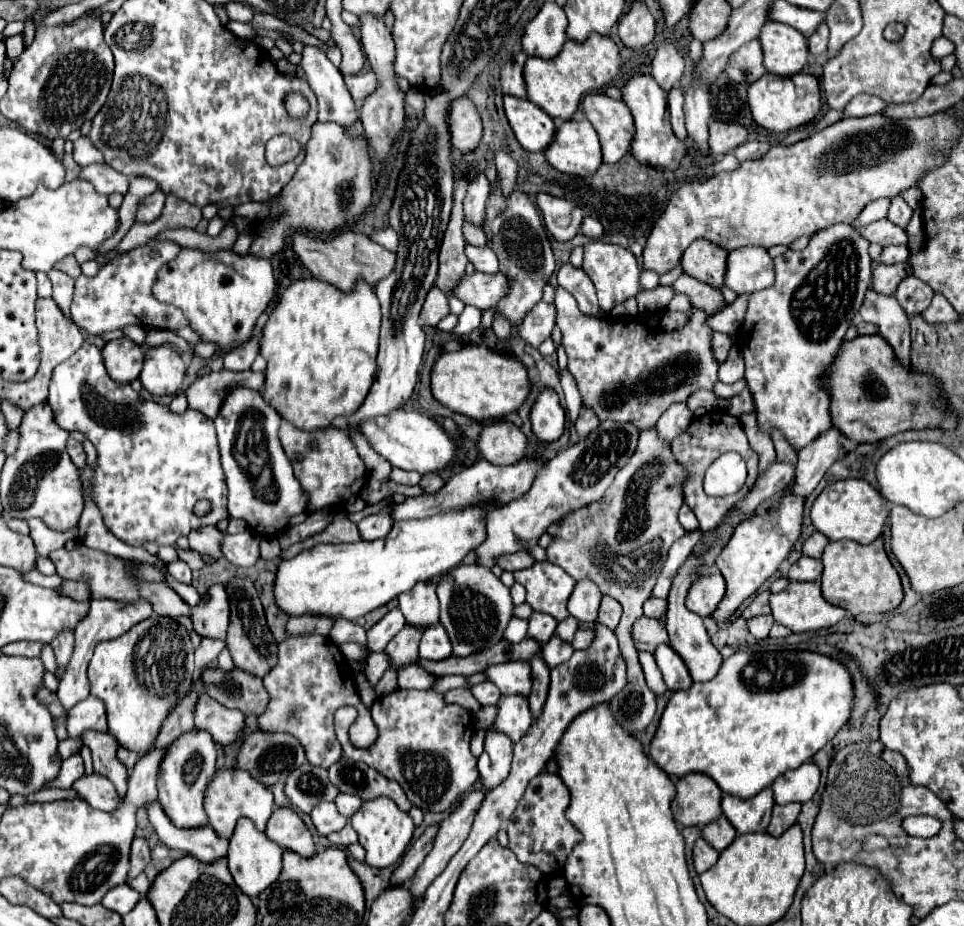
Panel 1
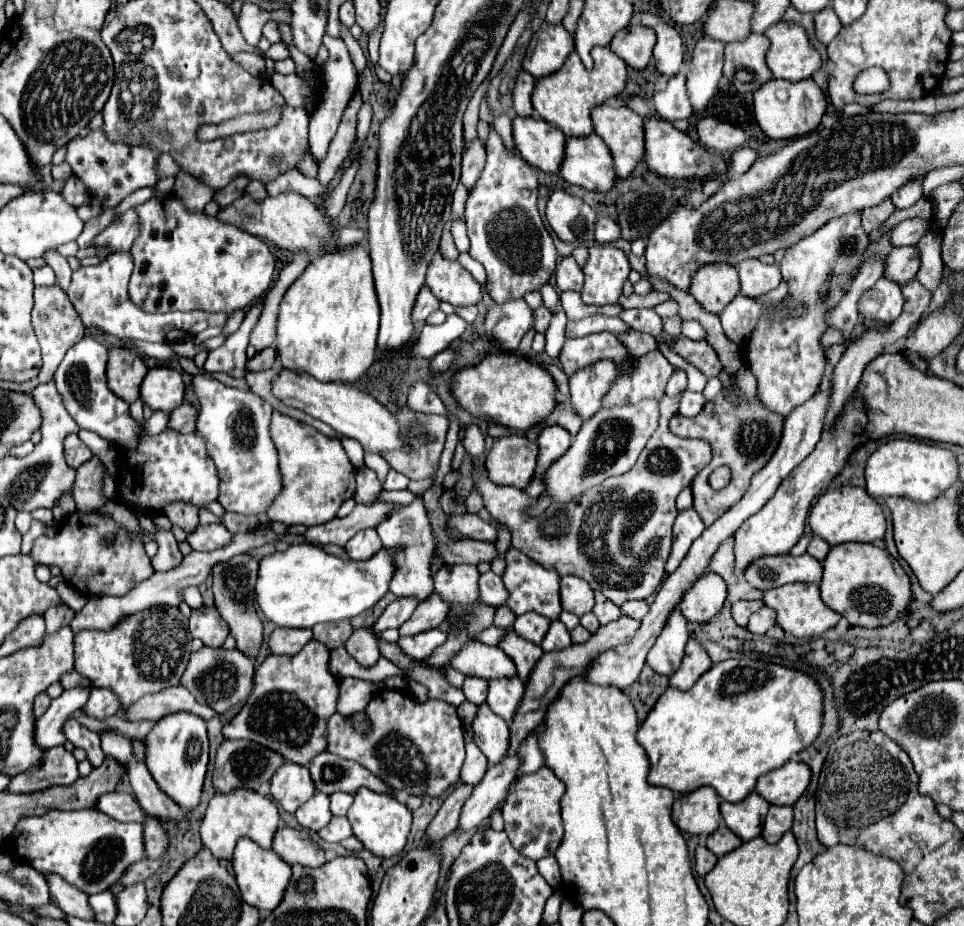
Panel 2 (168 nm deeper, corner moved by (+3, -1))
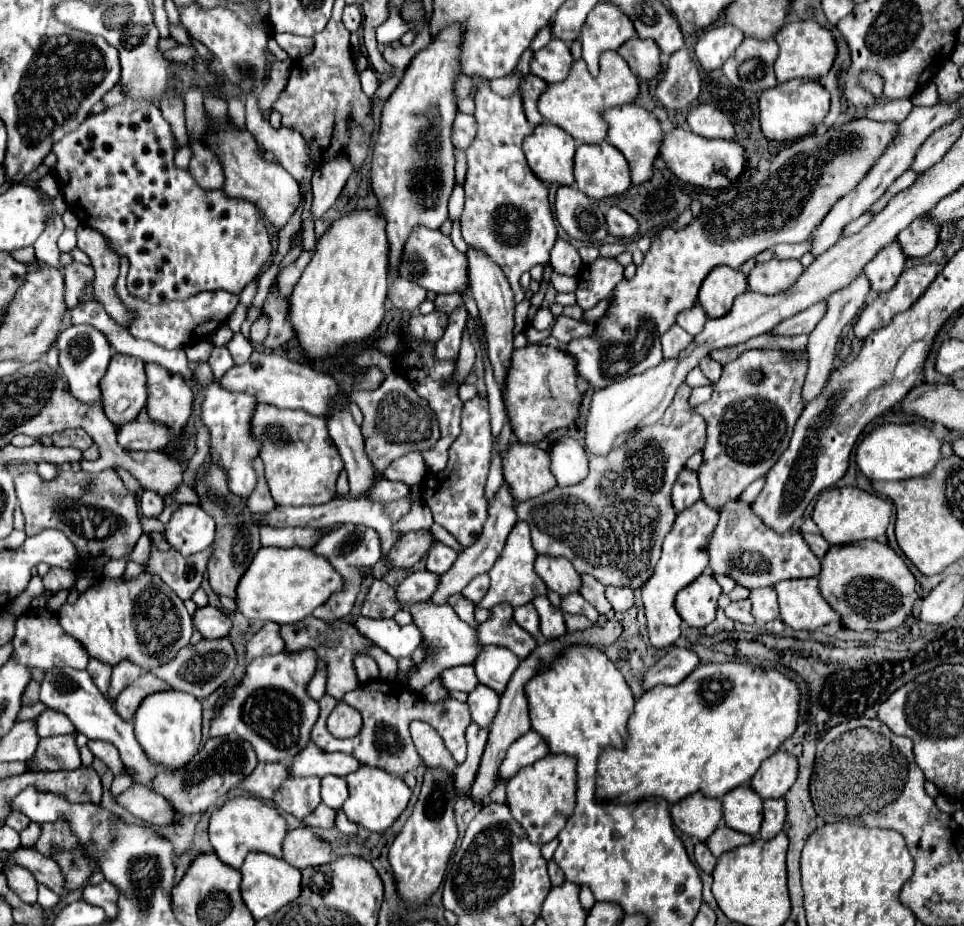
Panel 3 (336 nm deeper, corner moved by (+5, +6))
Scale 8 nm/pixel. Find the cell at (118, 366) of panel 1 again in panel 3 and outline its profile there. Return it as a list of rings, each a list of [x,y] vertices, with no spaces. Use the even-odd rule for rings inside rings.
[[[116,353],[100,381],[100,391],[104,413],[116,427],[134,421],[148,399],[144,361]]]

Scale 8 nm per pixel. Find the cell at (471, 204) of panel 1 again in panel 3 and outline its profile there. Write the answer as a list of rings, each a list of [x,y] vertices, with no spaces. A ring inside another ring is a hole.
[[[456,113],[452,125],[452,143],[460,149],[466,149],[472,143],[474,135],[476,135],[476,119],[466,113]]]

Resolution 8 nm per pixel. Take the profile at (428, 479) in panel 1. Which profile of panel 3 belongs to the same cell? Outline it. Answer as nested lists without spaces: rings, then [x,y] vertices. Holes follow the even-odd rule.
[[[396,373],[386,375],[384,383],[374,391],[352,391],[350,401],[358,403],[364,413],[362,435],[364,435],[364,451],[372,461],[378,477],[382,479],[384,469],[398,457],[410,451],[430,449],[440,439],[440,429],[436,425],[436,417],[428,403],[414,393],[408,381]]]

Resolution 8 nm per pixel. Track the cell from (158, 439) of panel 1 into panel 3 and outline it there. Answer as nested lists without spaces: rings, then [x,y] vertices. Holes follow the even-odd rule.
[[[70,325],[58,337],[58,351],[60,351],[60,367],[68,381],[70,393],[84,403],[102,403],[98,383],[104,377],[106,367],[114,355],[114,349],[110,347],[106,335],[92,325]]]

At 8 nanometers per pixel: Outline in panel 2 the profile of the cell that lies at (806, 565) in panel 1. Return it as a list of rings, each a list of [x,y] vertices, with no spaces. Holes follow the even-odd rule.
[[[778,556],[778,558],[766,558],[766,560],[756,560],[750,564],[744,576],[752,586],[760,590],[770,590],[778,588],[790,582],[816,582],[820,584],[822,578],[822,564],[808,556]]]

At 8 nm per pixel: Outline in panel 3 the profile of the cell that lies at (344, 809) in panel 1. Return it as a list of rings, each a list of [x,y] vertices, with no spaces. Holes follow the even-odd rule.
[[[328,775],[322,779],[322,803],[324,805],[332,809],[340,809],[346,799],[348,799],[346,779],[340,779],[336,775]]]

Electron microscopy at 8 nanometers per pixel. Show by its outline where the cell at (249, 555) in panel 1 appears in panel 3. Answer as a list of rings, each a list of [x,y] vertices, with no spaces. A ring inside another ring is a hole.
[[[182,505],[172,513],[164,529],[164,537],[170,547],[184,557],[204,551],[214,541],[214,521],[198,505]]]

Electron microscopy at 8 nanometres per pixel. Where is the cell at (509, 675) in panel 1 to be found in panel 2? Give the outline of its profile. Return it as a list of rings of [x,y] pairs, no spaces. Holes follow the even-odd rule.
[[[478,640],[464,644],[464,648],[450,660],[450,664],[466,676],[484,680],[502,680],[516,676],[514,662],[502,652],[502,648],[490,648]]]

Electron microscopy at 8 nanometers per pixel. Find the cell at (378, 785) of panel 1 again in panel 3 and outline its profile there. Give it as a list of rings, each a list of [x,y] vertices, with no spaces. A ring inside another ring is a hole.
[[[312,741],[294,757],[294,761],[288,765],[290,777],[326,777],[326,775],[338,775],[346,777],[352,769],[358,769],[358,761],[352,755],[346,753],[328,753]]]

